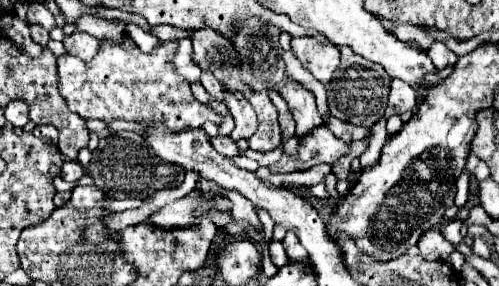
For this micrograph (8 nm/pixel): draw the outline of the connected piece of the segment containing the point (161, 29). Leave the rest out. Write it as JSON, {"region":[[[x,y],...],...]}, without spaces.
{"region":[[[158,26],[158,28],[152,28],[152,34],[154,36],[160,36],[162,40],[170,40],[170,38],[182,38],[182,36],[188,36],[190,32],[184,32],[184,30],[176,30],[172,26]]]}

